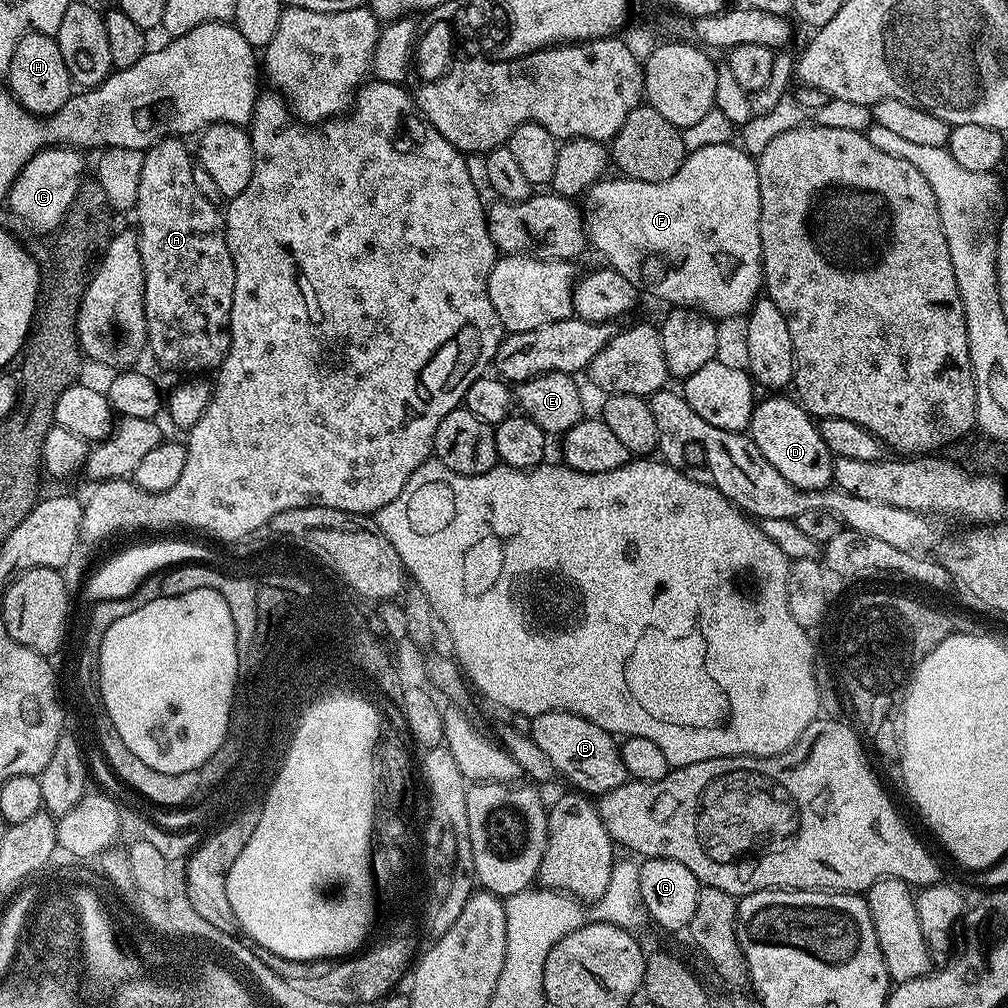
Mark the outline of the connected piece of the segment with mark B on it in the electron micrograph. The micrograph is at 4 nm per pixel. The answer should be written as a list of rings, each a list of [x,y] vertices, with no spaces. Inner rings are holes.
[[[547,712],[531,717],[530,735],[538,742],[542,754],[554,762],[557,773],[572,783],[571,787],[581,794],[599,798],[604,793],[622,786],[629,779],[626,766],[620,757],[620,744],[611,732],[594,726],[586,718],[569,712]]]

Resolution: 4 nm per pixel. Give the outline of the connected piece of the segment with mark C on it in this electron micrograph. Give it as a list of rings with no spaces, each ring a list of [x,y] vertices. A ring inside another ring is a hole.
[[[72,146],[43,148],[34,158],[30,158],[30,162],[26,162],[26,166],[22,166],[12,189],[8,191],[7,207],[12,207],[13,214],[25,220],[34,231],[55,233],[86,176],[84,160],[79,154]]]

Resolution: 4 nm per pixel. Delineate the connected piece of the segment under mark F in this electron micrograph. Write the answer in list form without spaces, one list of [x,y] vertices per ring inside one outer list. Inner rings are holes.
[[[711,144],[701,148],[693,148],[687,153],[674,178],[666,178],[666,182],[638,182],[627,178],[605,178],[593,184],[582,197],[584,228],[588,232],[588,242],[593,249],[597,248],[605,256],[607,267],[618,270],[622,278],[630,278],[632,285],[641,293],[650,292],[660,300],[665,300],[668,306],[695,308],[705,316],[712,317],[717,322],[728,320],[731,316],[743,317],[751,312],[762,292],[764,283],[764,263],[762,262],[762,238],[760,237],[760,191],[758,190],[758,170],[756,160],[744,149],[731,144]]]

